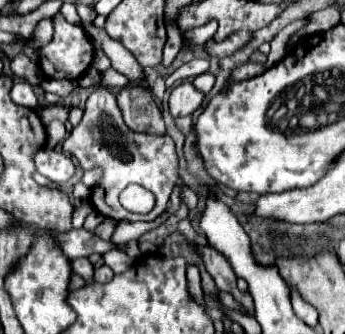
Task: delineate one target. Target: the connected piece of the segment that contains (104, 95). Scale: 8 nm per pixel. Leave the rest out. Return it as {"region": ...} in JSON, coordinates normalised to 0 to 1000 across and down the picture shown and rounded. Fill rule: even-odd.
{"region":[[[287,269],[281,281],[264,281],[246,317],[241,359],[229,377],[212,383],[200,413],[177,431],[188,455],[206,455],[235,503],[270,503],[293,497],[304,509],[299,539],[270,563],[264,599],[275,623],[328,659],[414,659],[438,665],[455,647],[467,647],[484,623],[490,587],[507,563],[513,545],[513,461],[507,461],[507,431],[490,407],[414,407],[403,395],[380,395],[351,353],[351,329],[333,305],[333,287],[316,269]],[[374,551],[403,551],[426,569],[438,569],[455,593],[455,611],[443,635],[409,647],[409,641],[380,641],[357,617],[345,617],[345,581],[362,569]]]}

